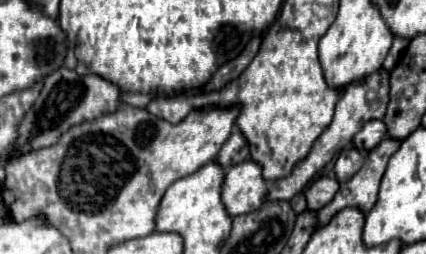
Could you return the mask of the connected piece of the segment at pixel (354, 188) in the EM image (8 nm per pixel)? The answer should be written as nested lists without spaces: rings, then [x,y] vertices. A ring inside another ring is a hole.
[[[384,138],[374,150],[370,150],[366,164],[358,170],[358,174],[348,182],[348,196],[342,192],[336,194],[336,198],[318,212],[318,226],[324,226],[338,210],[346,206],[356,206],[364,212],[370,212],[370,208],[378,200],[378,190],[380,190],[380,180],[386,172],[386,164],[390,156],[400,148],[398,138]]]

